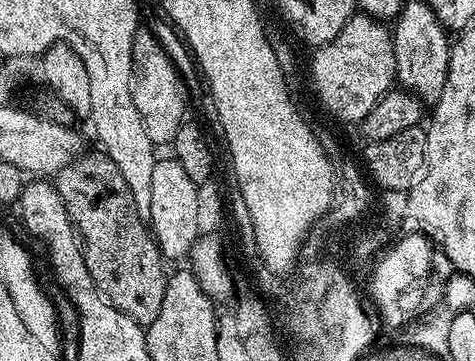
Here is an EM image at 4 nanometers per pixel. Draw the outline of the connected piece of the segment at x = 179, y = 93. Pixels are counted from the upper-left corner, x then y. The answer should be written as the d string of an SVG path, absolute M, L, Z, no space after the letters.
M141 25L130 38L133 41L135 62L131 92L133 105L137 105L137 113L141 117L141 125L145 125L145 133L151 143L174 144L177 129L188 118L187 87L183 84L174 61L167 56L166 49L159 44L159 39L153 32L146 31L146 26Z

